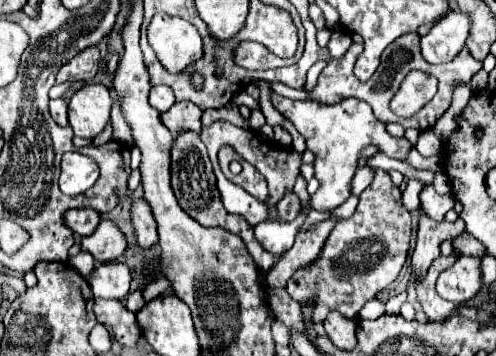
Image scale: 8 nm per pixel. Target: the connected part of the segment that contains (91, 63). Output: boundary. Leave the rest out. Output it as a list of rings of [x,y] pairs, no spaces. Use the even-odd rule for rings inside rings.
[[[88,47],[80,51],[74,59],[70,59],[66,65],[56,75],[58,83],[64,81],[86,81],[92,79],[98,71],[98,61],[100,61],[100,49],[98,47]]]

